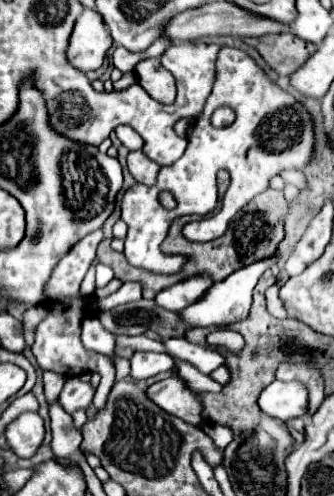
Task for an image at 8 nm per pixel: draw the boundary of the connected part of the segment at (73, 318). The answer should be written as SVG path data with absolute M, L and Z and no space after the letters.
M78 297L76 301L64 301L64 305L52 305L52 303L46 305L50 309L50 315L36 327L35 343L32 345L31 351L42 369L50 369L60 375L68 373L70 377L74 377L74 375L82 375L88 371L98 371L102 375L102 381L96 390L93 404L98 411L102 411L106 407L108 395L114 387L114 363L112 363L112 359L104 357L100 353L88 351L80 341L80 323L84 319L86 305L88 305L88 301L84 297Z

